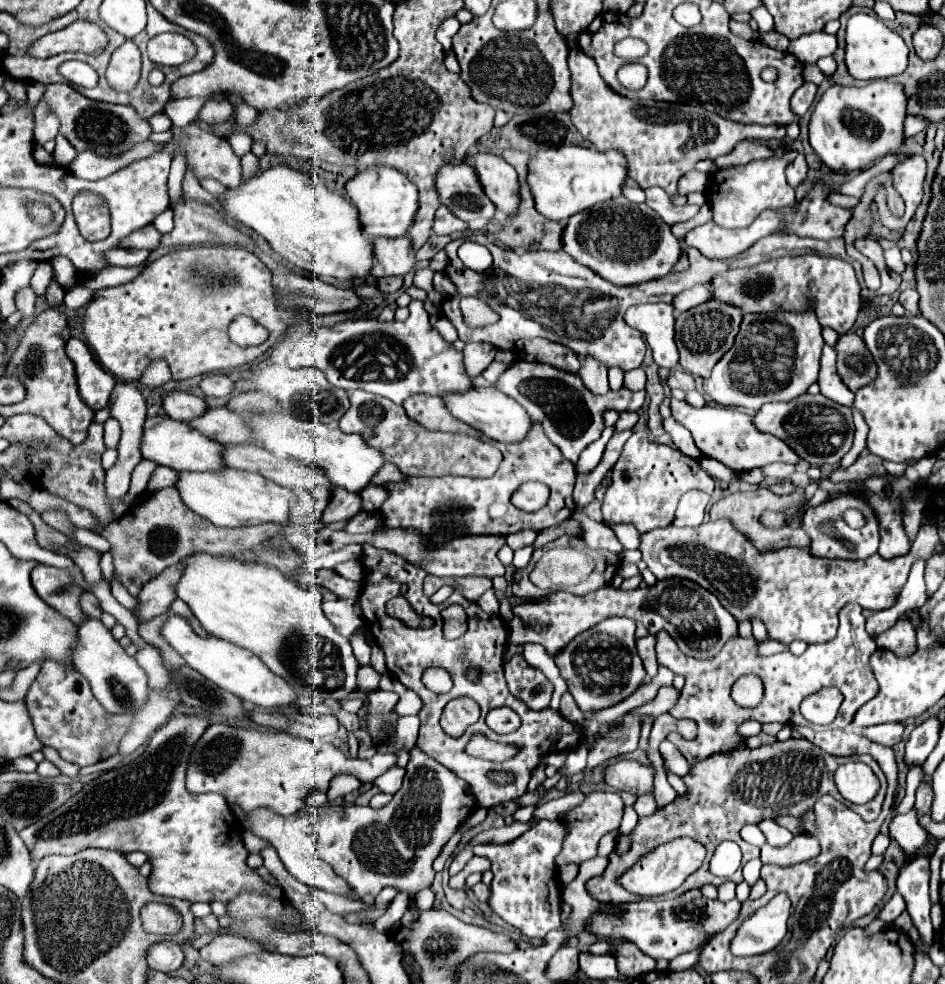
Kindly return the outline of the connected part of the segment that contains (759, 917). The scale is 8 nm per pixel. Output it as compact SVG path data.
M776 894L766 906L750 916L732 940L732 954L752 956L776 948L788 932L790 900L786 894Z

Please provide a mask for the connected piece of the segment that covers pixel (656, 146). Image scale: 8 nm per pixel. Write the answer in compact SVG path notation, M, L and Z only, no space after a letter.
M578 34L568 36L568 46L570 46L568 66L570 66L570 72L572 72L570 94L572 94L572 102L574 102L574 106L570 108L572 124L598 150L610 150L610 148L624 150L624 154L628 158L628 164L630 164L628 166L628 174L630 174L630 178L634 178L640 184L642 190L646 190L650 186L660 186L662 190L666 190L668 196L674 196L678 178L682 174L690 172L696 162L700 162L704 158L718 158L718 156L730 154L740 140L750 140L750 138L756 138L756 140L778 138L778 140L782 140L786 136L786 128L784 126L752 126L752 124L728 122L726 118L720 118L718 114L708 114L708 110L704 110L700 106L660 102L660 100L632 100L632 98L624 98L624 96L616 94L602 80L602 76L598 74L598 66L594 62L594 58L586 56L576 42L578 42Z

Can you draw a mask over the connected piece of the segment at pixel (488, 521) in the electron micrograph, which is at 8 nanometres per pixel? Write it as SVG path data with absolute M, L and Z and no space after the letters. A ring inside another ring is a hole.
M534 424L532 434L518 444L504 444L504 460L492 478L440 476L440 478L408 478L404 482L388 482L388 500L380 508L384 514L384 528L388 526L416 526L424 530L434 542L446 542L452 534L514 534L520 530L542 532L568 520L576 508L572 490L576 482L574 464L568 462L552 442L548 442L540 424ZM538 480L550 486L552 496L538 512L524 512L510 502L510 496L520 484Z

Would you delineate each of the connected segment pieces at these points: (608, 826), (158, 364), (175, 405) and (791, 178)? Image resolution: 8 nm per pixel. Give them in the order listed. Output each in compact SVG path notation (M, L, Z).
M594 790L586 794L586 800L576 806L574 810L570 810L564 818L566 826L568 826L568 836L564 840L564 848L560 852L560 856L556 858L558 866L564 866L568 862L576 862L582 864L588 858L594 858L598 854L598 842L604 834L618 830L620 820L622 820L622 812L624 812L624 802L616 792L602 792L602 790Z
M164 360L153 361L138 380L145 386L155 388L164 385L172 378L170 369Z
M168 392L164 396L164 410L170 418L180 420L180 422L192 422L194 418L200 418L206 412L208 404L204 398L198 398L188 392Z
M798 154L798 156L788 164L788 168L786 168L788 184L790 184L792 188L798 188L798 186L806 180L806 176L808 176L808 164L806 164L804 156Z

